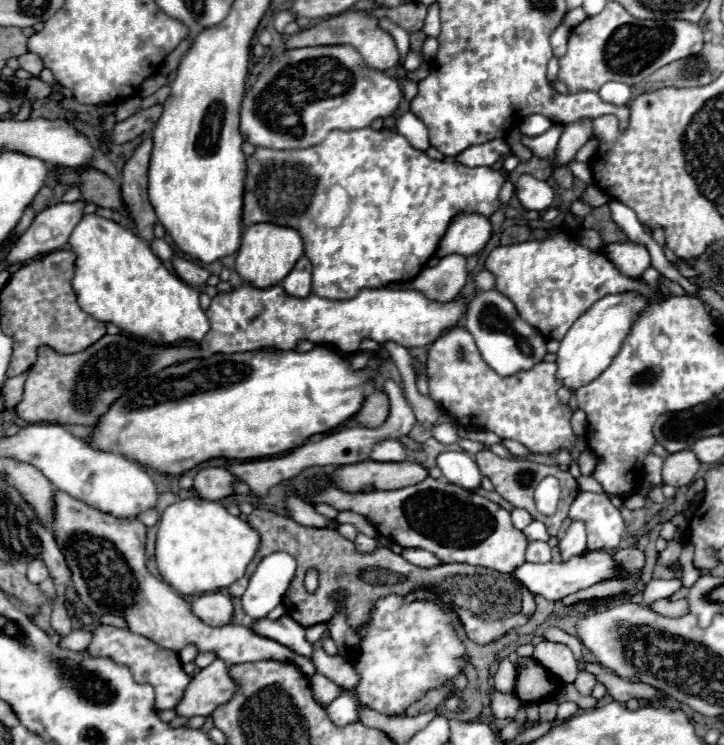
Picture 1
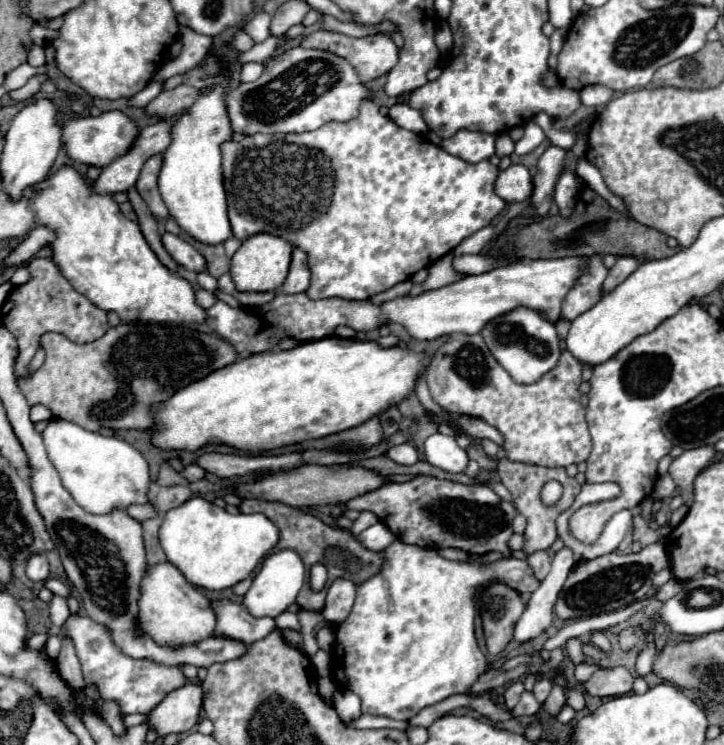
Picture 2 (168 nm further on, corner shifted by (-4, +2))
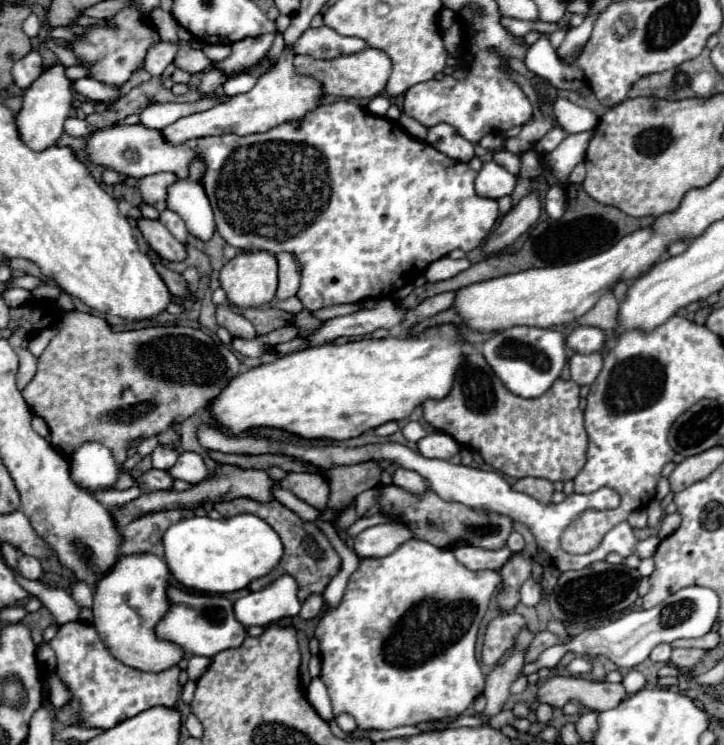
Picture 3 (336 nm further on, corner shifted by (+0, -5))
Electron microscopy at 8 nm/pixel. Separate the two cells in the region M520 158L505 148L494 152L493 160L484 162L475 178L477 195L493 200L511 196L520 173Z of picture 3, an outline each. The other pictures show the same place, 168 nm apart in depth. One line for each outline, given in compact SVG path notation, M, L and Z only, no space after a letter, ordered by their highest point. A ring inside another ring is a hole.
M502 148L494 152L492 161L510 171L513 175L518 176L518 173L520 173L520 158L520 156L513 155L513 153L509 153L505 148Z
M493 161L484 162L482 166L483 168L478 171L477 178L475 178L477 195L493 200L511 196L515 190L518 176Z

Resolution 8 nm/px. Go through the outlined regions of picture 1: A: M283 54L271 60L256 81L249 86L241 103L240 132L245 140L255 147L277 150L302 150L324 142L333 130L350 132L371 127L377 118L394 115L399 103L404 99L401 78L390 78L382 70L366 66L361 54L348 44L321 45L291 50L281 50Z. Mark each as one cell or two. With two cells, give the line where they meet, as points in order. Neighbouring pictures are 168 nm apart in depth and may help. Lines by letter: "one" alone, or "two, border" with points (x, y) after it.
A: one

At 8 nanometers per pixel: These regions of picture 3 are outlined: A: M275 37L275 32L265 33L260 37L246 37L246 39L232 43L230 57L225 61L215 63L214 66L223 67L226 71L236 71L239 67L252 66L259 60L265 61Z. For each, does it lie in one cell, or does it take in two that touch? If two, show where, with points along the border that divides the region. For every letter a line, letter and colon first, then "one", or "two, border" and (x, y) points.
A: one

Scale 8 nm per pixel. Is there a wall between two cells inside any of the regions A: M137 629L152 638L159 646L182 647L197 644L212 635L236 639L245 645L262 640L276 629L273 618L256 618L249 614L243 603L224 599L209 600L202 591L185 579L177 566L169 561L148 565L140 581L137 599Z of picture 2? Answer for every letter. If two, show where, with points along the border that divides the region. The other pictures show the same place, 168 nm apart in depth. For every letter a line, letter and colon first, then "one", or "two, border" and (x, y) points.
A: two, border (210, 600), (210, 605), (215, 615), (215, 625), (212, 629), (213, 634)

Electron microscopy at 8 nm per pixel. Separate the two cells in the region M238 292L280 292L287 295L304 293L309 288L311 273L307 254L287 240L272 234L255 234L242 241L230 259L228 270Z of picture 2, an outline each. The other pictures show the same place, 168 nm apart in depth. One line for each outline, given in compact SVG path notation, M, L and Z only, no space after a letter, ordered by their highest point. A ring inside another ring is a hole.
M255 234L242 241L237 252L230 259L228 273L233 278L233 284L238 292L279 292L285 283L294 246L287 240L272 236L272 234Z
M294 247L289 273L287 273L285 283L280 286L279 292L287 295L304 293L309 288L310 278L307 254L303 250Z

